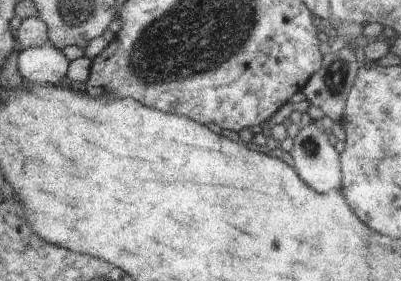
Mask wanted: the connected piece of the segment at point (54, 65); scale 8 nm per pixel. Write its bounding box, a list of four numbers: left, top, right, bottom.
[17,44,69,85]

